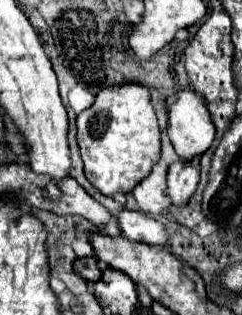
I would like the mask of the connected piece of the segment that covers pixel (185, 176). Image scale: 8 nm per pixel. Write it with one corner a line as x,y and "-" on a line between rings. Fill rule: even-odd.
175,161
167,171
167,191
171,203
177,207
187,205
197,189
197,183
199,183
199,167
195,163

